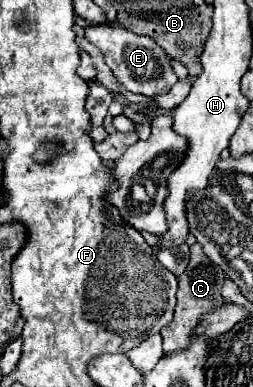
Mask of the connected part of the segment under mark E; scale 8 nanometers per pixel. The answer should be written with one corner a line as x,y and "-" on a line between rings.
119,26
85,28
85,36
89,42
99,46
99,50
103,52
105,64
111,68
115,78
133,94
143,94
143,96
163,94
163,92
169,92
169,88
177,82
177,76
173,72
167,52
159,44
155,44
155,40
151,40
149,36
139,36

